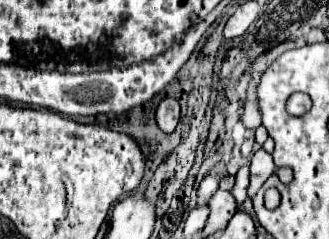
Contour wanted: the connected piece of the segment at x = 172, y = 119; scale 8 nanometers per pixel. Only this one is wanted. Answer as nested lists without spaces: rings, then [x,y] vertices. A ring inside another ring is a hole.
[[[165,97],[159,107],[157,107],[157,113],[155,113],[155,119],[157,119],[157,125],[163,133],[173,133],[177,123],[179,123],[179,103],[173,99],[173,97]]]

